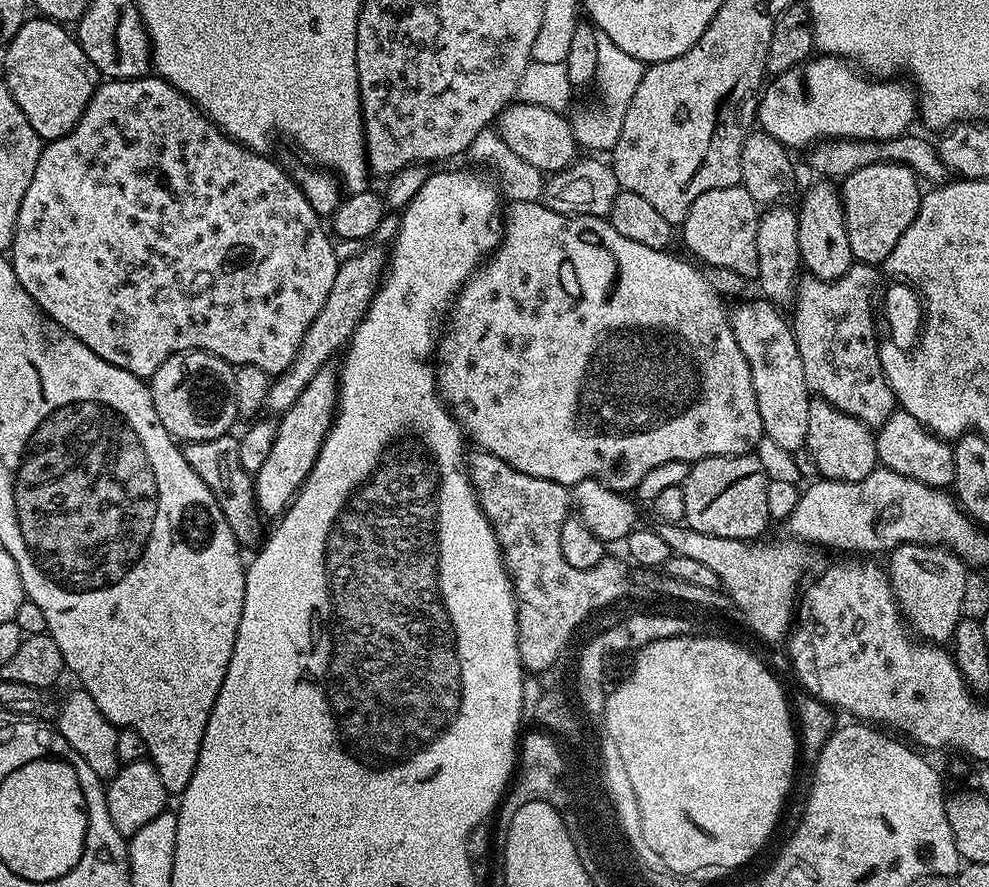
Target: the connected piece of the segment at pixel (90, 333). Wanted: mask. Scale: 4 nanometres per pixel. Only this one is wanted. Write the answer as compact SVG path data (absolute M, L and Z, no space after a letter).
M155 74L139 76L137 80L105 79L103 82L97 83L96 92L90 98L90 102L86 106L82 118L74 126L74 130L70 130L62 138L47 141L41 147L38 166L34 166L34 178L30 178L30 186L26 186L26 198L22 198L22 206L18 210L18 218L16 219L16 233L10 249L14 274L18 274L18 282L22 282L26 294L30 294L30 298L34 298L34 302L39 308L51 320L58 322L58 326L62 326L70 334L74 334L74 338L78 338L78 342L82 342L82 346L90 346L90 350L94 350L94 354L98 354L98 358L102 358L135 376L150 378L158 370L158 366L162 366L162 362L166 362L166 358L179 352L209 352L233 366L253 364L258 366L258 370L266 370L269 376L275 378L287 370L290 362L294 362L294 358L298 354L298 346L302 346L302 338L306 338L306 330L310 330L310 322L314 322L314 318L318 318L318 310L322 310L322 306L326 302L326 294L330 294L330 286L334 286L334 274L338 267L338 259L336 260L336 252L332 249L334 240L326 231L325 221L310 206L310 202L299 183L293 177L291 180L274 161L267 160L268 158L267 155L252 151L245 144L231 140L191 98L184 96L173 84L160 79Z

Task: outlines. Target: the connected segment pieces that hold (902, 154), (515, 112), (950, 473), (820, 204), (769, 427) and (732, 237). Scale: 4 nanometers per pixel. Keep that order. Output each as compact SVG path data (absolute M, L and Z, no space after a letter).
M905 134L890 140L824 140L811 145L807 153L808 164L824 178L843 178L854 174L854 170L862 170L862 166L875 164L904 164L911 172L916 173L921 181L940 182L945 179L946 169L935 143L923 140L920 136Z
M513 102L500 113L498 117L498 131L502 139L505 140L506 146L518 157L530 162L531 166L536 166L543 174L561 172L563 168L568 168L573 160L578 156L578 145L575 135L572 133L572 125L567 115L555 112L552 109L546 109L544 106L536 106Z
M897 410L886 418L886 422L876 432L876 458L883 467L894 470L906 478L914 478L931 488L952 488L954 482L953 445L941 440L933 432L922 426L914 414Z
M820 182L804 196L804 201L798 204L796 217L798 218L798 250L800 251L801 265L807 275L816 276L820 280L837 280L842 278L853 266L850 238L846 234L846 218L844 217L844 203L840 201L837 185L832 182Z
M763 298L755 299L731 309L732 329L736 341L740 343L740 348L746 354L746 362L750 362L750 378L754 382L754 398L758 398L758 414L762 418L764 435L774 438L778 446L786 446L786 450L799 453L806 442L806 414L810 399L806 374L802 370L802 358L798 354L791 323L776 313L779 312L777 305L770 304Z
M740 184L718 190L706 190L706 194L694 198L694 206L690 206L686 214L682 225L684 244L701 265L709 264L712 268L725 268L728 272L755 278L758 274L760 214L761 209L756 200L750 198L748 191Z

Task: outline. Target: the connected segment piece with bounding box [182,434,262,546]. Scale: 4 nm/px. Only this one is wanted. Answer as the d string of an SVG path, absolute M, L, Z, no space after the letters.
M229 434L209 440L187 441L183 445L182 451L186 462L190 462L194 474L198 474L198 478L202 478L202 482L206 482L206 486L210 486L210 494L214 494L226 522L230 522L230 530L234 534L236 543L247 546L252 543L255 545L261 539L262 517L256 507L256 485L253 473L244 470L242 462L238 462L239 445L239 439L235 435Z

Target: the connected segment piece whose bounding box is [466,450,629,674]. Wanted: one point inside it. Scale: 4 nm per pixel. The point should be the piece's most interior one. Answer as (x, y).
(526, 513)

